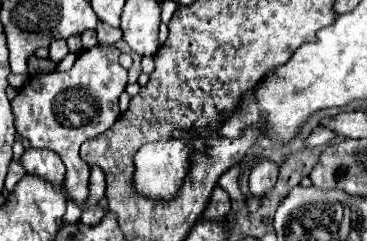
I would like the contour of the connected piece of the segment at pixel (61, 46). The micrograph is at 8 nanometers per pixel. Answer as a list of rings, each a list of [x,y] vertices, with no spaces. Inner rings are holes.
[[[55,40],[55,42],[49,46],[49,58],[51,58],[53,62],[61,62],[65,56],[67,56],[67,42],[65,42],[65,40]]]

